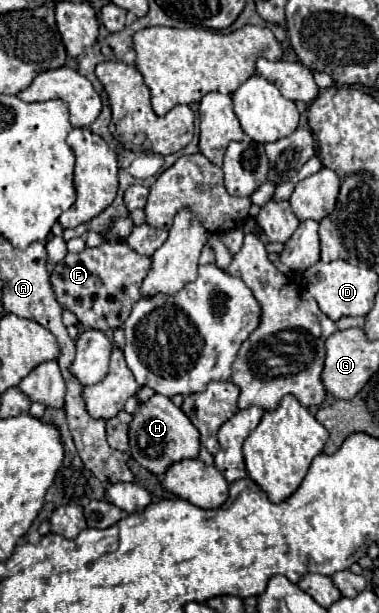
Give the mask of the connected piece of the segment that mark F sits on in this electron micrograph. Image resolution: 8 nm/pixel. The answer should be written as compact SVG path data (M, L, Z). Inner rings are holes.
M103 243L99 247L87 247L81 253L67 253L67 257L55 265L49 281L63 309L77 315L79 323L87 329L99 329L111 333L123 327L131 313L131 305L141 299L139 287L151 267L151 259L137 255L125 243Z

